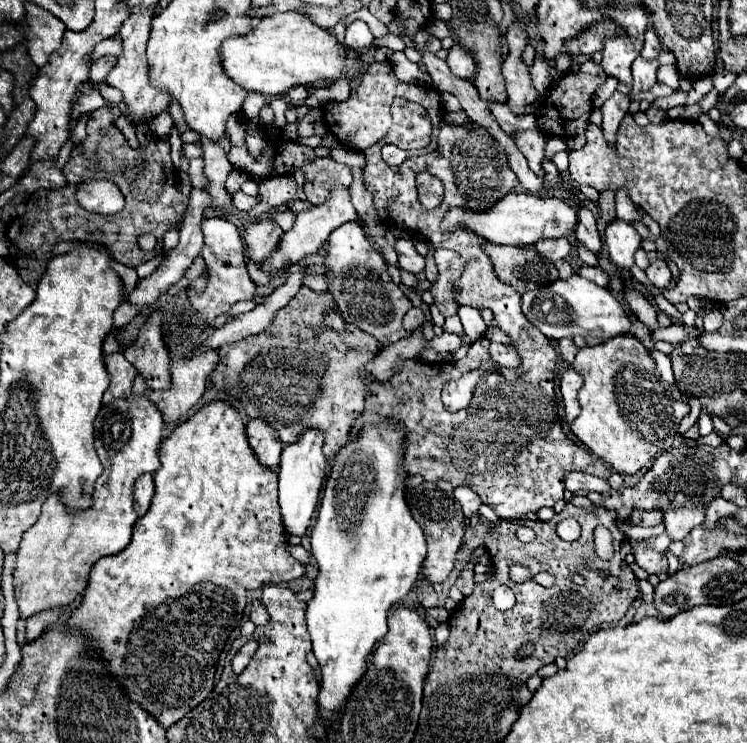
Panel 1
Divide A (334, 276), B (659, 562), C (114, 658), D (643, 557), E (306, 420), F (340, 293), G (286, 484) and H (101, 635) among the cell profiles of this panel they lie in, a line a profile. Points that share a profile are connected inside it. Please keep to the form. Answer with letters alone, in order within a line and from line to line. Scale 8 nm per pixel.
A F
B D
C H
E
G

